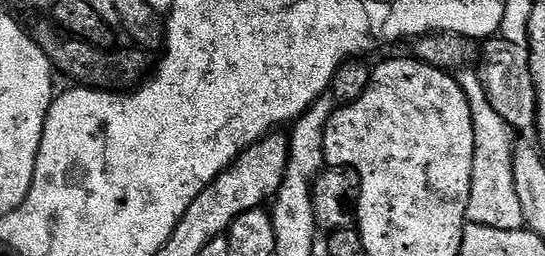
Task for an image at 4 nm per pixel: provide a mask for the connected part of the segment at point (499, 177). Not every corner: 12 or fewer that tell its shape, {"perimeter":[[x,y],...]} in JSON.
{"perimeter":[[477,121],[467,221],[523,230],[514,134]]}

